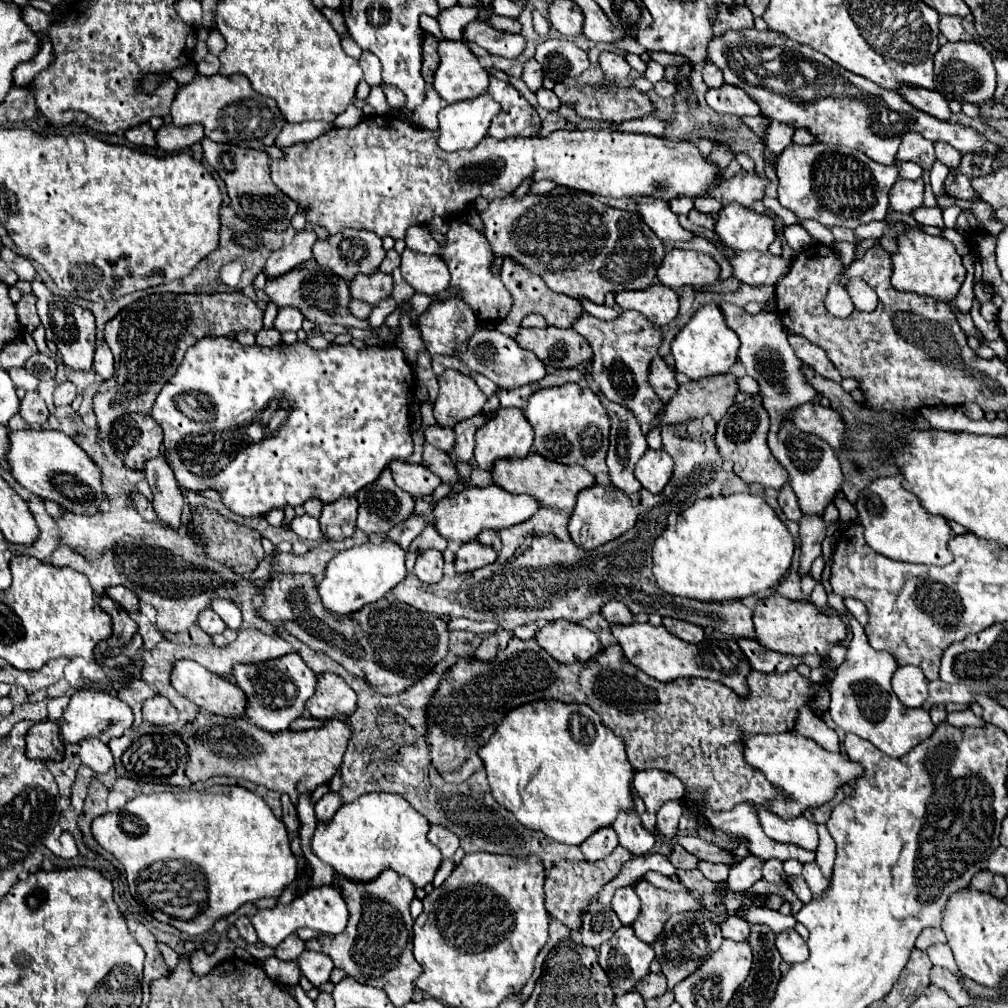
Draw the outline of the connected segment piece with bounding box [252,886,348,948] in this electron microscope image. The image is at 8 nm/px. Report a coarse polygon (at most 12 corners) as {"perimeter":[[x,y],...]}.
{"perimeter":[[310,888],[286,906],[258,910],[252,924],[276,948],[298,928],[340,934],[342,894]]}

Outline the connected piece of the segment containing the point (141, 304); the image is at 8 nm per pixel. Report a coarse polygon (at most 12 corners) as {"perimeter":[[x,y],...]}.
{"perimeter":[[242,292],[152,294],[104,326],[100,432],[150,412],[202,336],[262,330]]}

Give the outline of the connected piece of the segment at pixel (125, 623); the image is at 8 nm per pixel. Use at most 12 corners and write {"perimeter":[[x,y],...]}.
{"perimeter":[[106,594],[100,608],[112,616],[114,634],[96,654],[112,646],[126,646],[138,624]]}

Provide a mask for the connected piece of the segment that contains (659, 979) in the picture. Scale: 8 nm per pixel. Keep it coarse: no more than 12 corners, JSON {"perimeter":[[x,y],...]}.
{"perimeter":[[648,974],[636,990],[648,1000],[666,992],[664,974]]}

